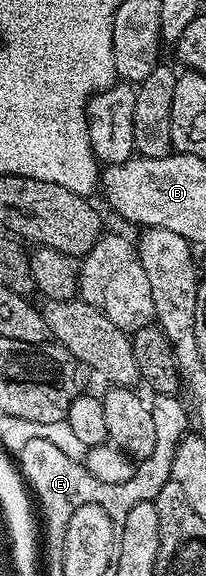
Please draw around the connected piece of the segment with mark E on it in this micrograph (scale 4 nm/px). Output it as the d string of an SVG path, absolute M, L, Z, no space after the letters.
M159 395L154 400L151 409L149 405L149 420L155 446L151 448L151 454L136 464L133 479L125 483L101 483L101 479L97 479L87 470L86 464L69 459L63 448L57 443L49 443L49 439L29 439L19 446L17 469L24 482L33 490L33 497L43 521L51 517L51 525L59 529L63 521L73 519L80 511L90 510L87 508L92 505L95 508L92 510L109 519L111 534L118 538L123 533L125 515L129 515L129 511L137 507L137 503L154 501L161 492L161 487L171 481L173 455L188 432L184 406L178 396Z

